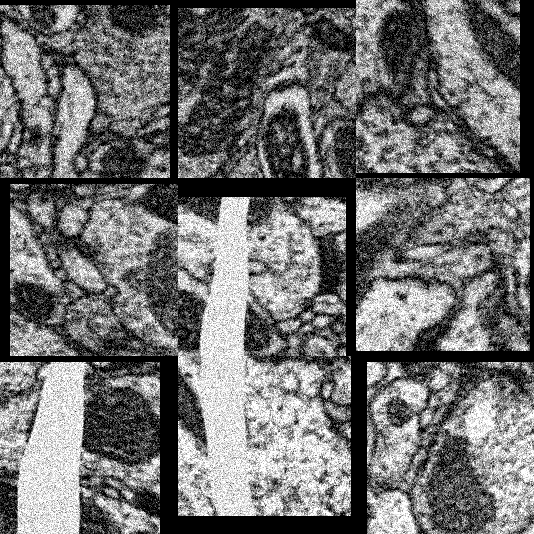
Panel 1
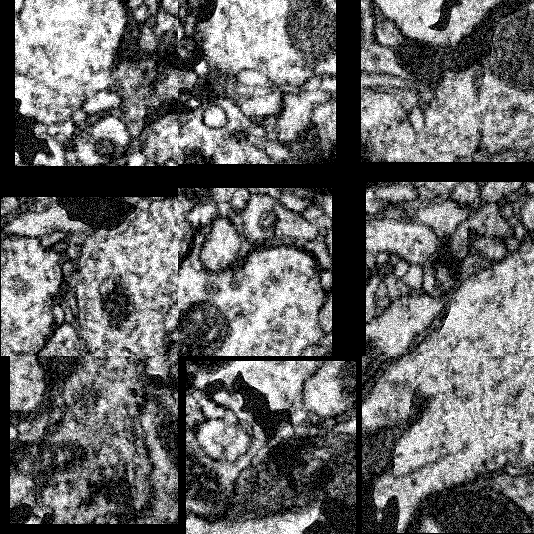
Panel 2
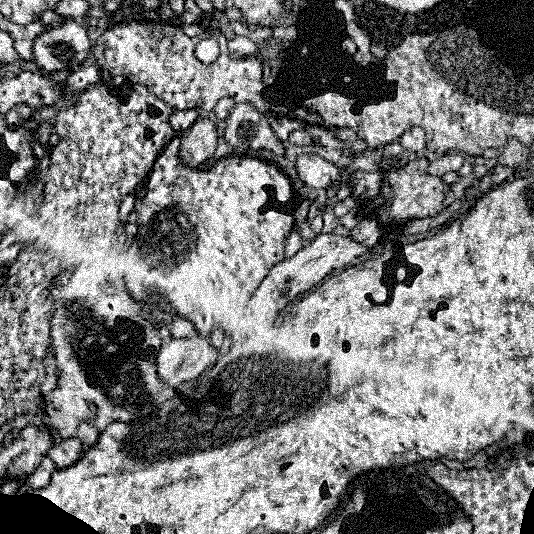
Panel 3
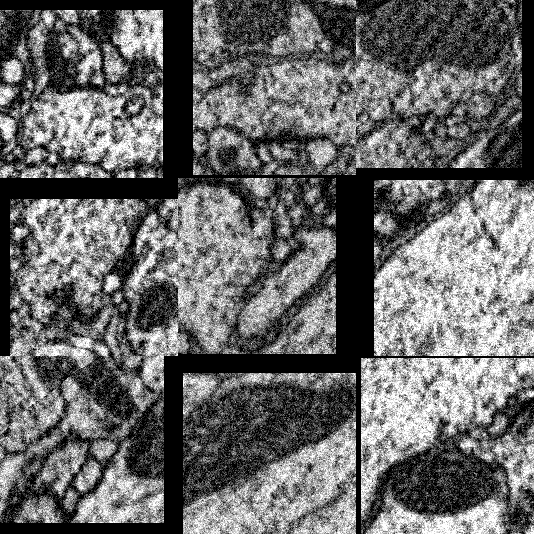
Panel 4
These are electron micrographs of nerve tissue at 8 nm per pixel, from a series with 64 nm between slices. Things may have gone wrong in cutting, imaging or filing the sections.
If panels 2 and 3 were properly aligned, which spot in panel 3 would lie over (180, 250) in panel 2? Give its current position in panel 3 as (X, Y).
(159, 150)

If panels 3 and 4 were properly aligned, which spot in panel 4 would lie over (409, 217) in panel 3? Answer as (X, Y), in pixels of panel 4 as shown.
(421, 200)

